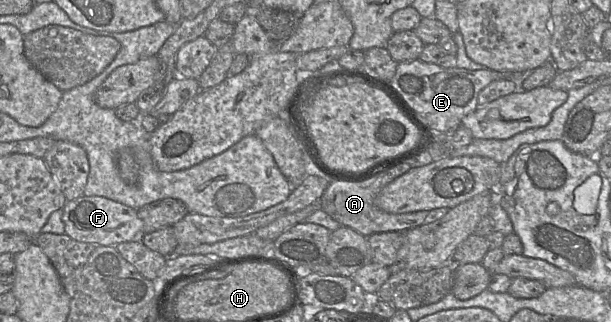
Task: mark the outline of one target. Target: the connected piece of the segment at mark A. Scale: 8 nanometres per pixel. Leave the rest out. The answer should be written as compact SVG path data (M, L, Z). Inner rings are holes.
M426 150L402 164L362 182L329 182L322 197L320 198L320 208L334 220L339 222L341 226L351 228L365 237L382 232L405 232L425 223L431 223L442 218L449 209L442 207L429 211L392 214L379 209L375 205L375 197L386 185L406 173L409 169L425 166L433 161L434 160L430 153Z

